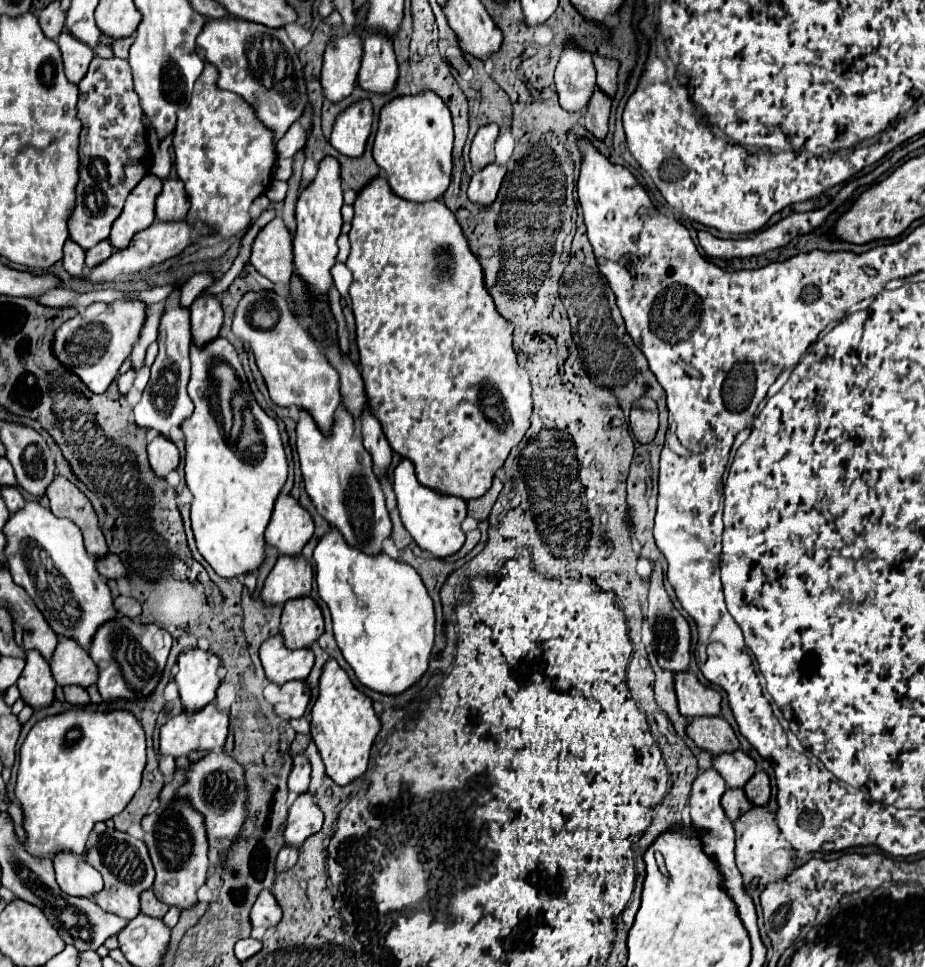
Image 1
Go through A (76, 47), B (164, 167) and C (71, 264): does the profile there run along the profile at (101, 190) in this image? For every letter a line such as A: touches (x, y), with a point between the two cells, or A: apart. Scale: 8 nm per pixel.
A: touches (86, 70)
B: touches (151, 164)
C: touches (77, 243)

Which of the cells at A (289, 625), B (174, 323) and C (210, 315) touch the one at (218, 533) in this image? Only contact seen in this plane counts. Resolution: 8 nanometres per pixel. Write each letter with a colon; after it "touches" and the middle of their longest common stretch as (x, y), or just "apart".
A: apart
B: touches (188, 384)
C: touches (205, 343)

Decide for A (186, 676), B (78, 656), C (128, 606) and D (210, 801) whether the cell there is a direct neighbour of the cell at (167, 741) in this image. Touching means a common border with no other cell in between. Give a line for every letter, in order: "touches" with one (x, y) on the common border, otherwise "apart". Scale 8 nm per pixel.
A: touches (200, 710)
B: apart
C: apart
D: touches (214, 750)

